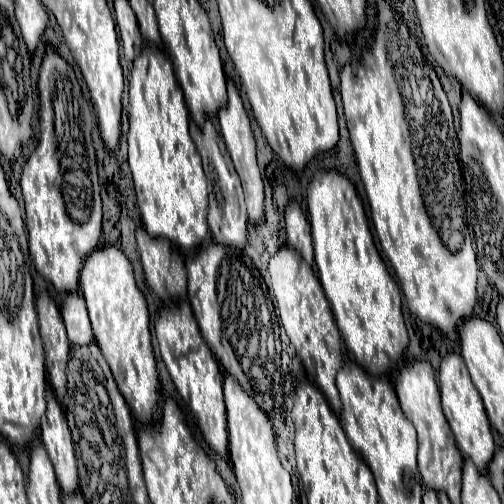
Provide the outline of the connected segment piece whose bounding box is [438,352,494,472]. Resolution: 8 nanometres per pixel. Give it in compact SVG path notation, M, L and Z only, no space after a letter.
M450 352L444 356L442 364L440 364L440 378L438 378L438 386L440 386L440 398L442 398L442 410L444 416L450 424L450 430L456 438L456 446L458 450L468 456L476 468L480 472L486 472L492 456L494 456L494 440L492 440L492 428L488 424L486 412L484 412L484 404L480 400L480 394L476 392L468 370L464 368L464 360L460 360L460 354Z

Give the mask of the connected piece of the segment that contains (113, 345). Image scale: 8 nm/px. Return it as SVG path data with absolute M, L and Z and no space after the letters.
M114 246L94 250L80 270L80 288L92 322L94 340L112 370L118 390L122 392L132 416L140 424L150 424L158 410L160 398L158 372L148 328L148 308L134 282L130 260Z

